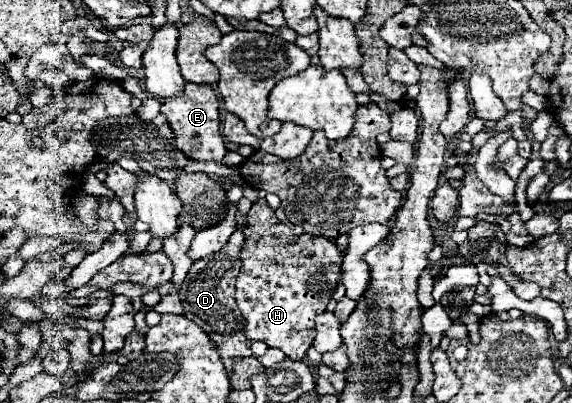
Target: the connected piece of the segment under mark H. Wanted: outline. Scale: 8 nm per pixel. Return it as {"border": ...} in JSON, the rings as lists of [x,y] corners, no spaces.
{"border":[[[257,200],[249,214],[247,214],[247,226],[243,228],[245,242],[241,248],[241,270],[237,276],[237,294],[235,300],[241,308],[241,314],[245,318],[245,330],[243,334],[249,340],[261,340],[271,348],[281,349],[287,358],[293,361],[300,361],[306,355],[309,346],[315,338],[313,318],[321,312],[325,312],[333,290],[341,282],[341,262],[343,252],[339,246],[323,236],[311,236],[291,234],[291,227],[280,223],[275,218],[273,210],[267,206],[265,200]]]}

